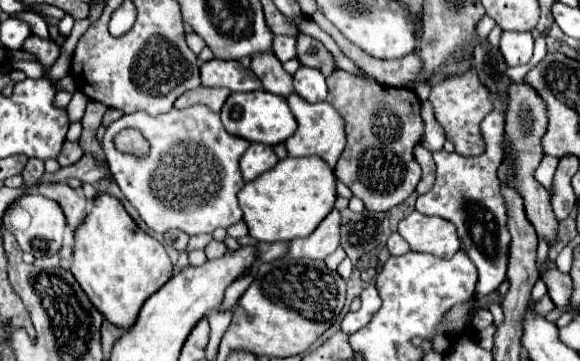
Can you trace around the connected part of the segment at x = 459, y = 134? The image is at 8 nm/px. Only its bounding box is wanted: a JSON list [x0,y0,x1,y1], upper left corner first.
[434,69,493,155]

